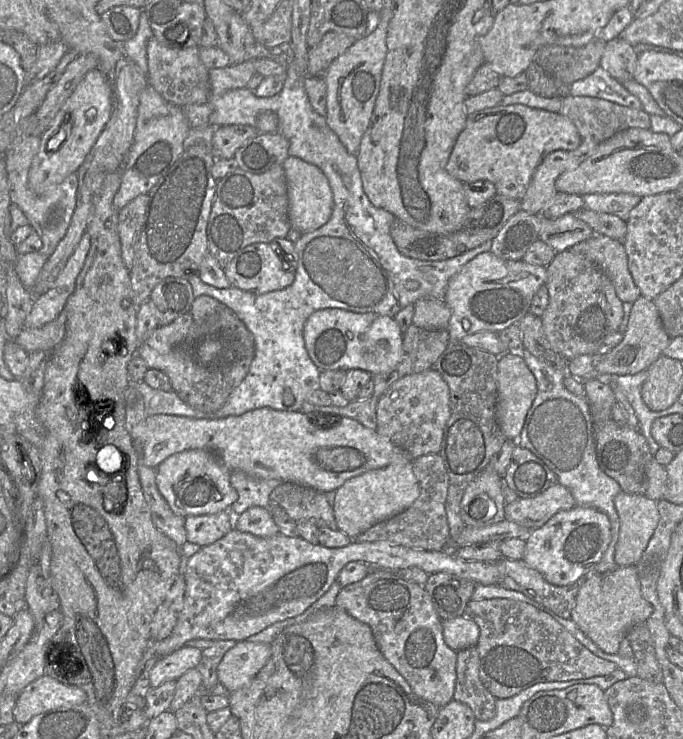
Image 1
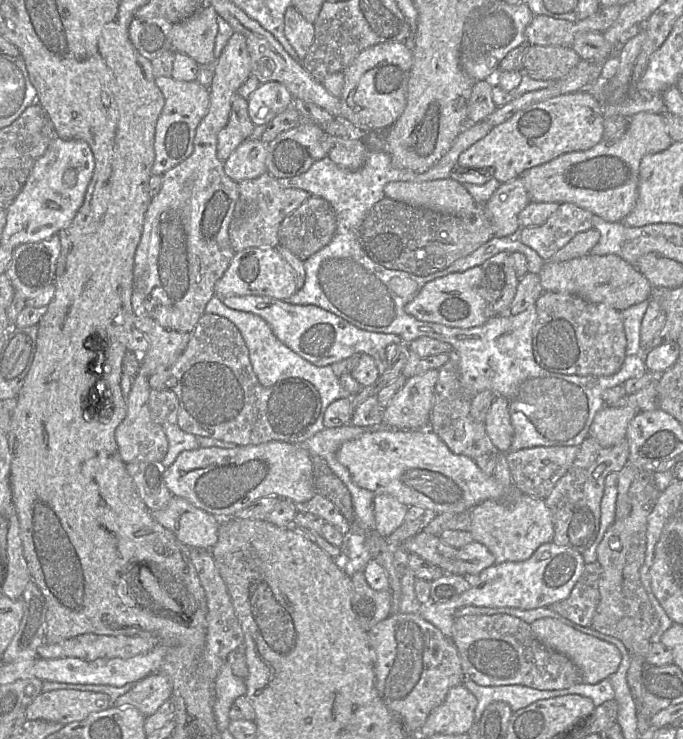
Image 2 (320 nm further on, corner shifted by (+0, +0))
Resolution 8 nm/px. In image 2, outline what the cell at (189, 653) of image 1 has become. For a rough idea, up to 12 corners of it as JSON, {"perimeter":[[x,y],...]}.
{"perimeter":[[161,672],[140,681],[112,705],[153,715],[172,696]]}

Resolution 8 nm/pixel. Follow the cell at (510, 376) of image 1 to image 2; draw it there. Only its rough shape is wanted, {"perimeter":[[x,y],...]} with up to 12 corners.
{"perimeter":[[495,397],[484,425],[493,445],[507,453],[514,429],[509,400]]}

